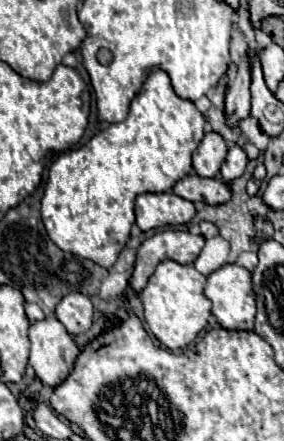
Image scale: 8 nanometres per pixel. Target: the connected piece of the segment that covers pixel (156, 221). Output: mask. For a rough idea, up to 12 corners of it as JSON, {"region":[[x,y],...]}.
{"region":[[173,192],[139,194],[143,232],[187,224],[193,202]]}

